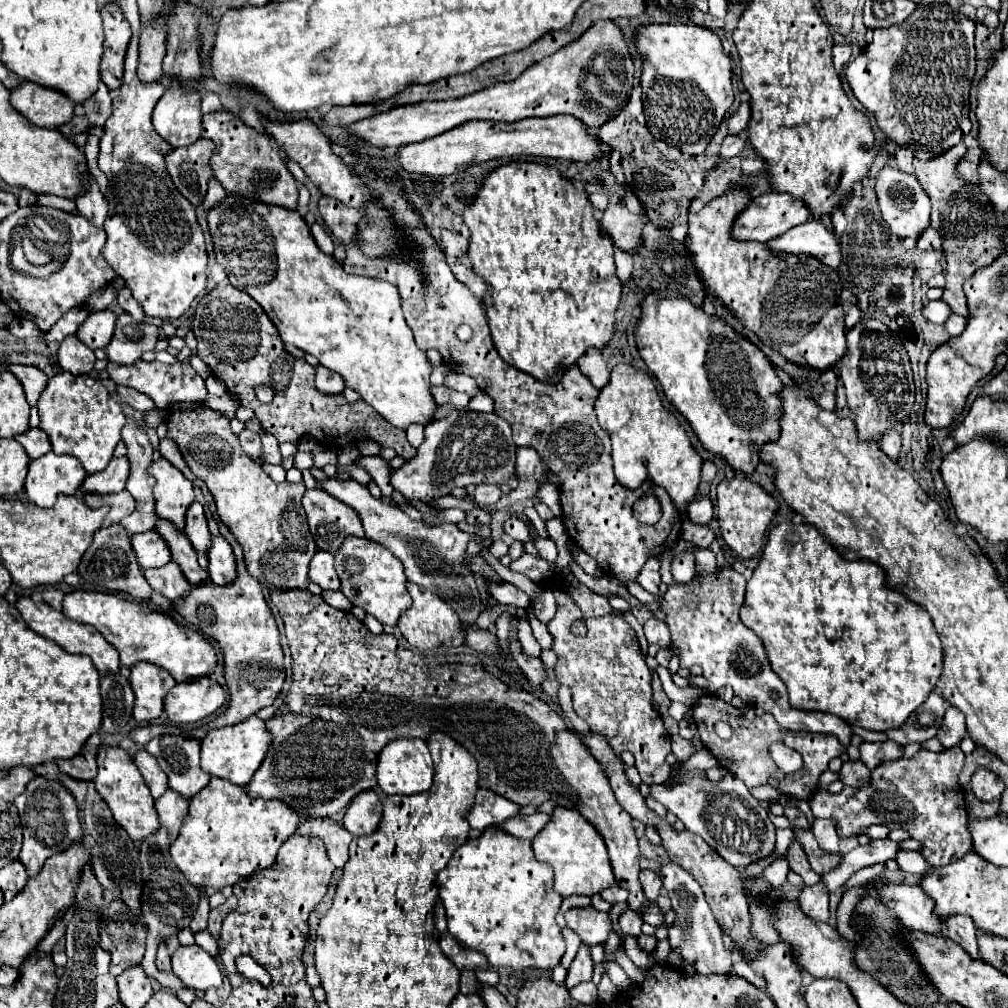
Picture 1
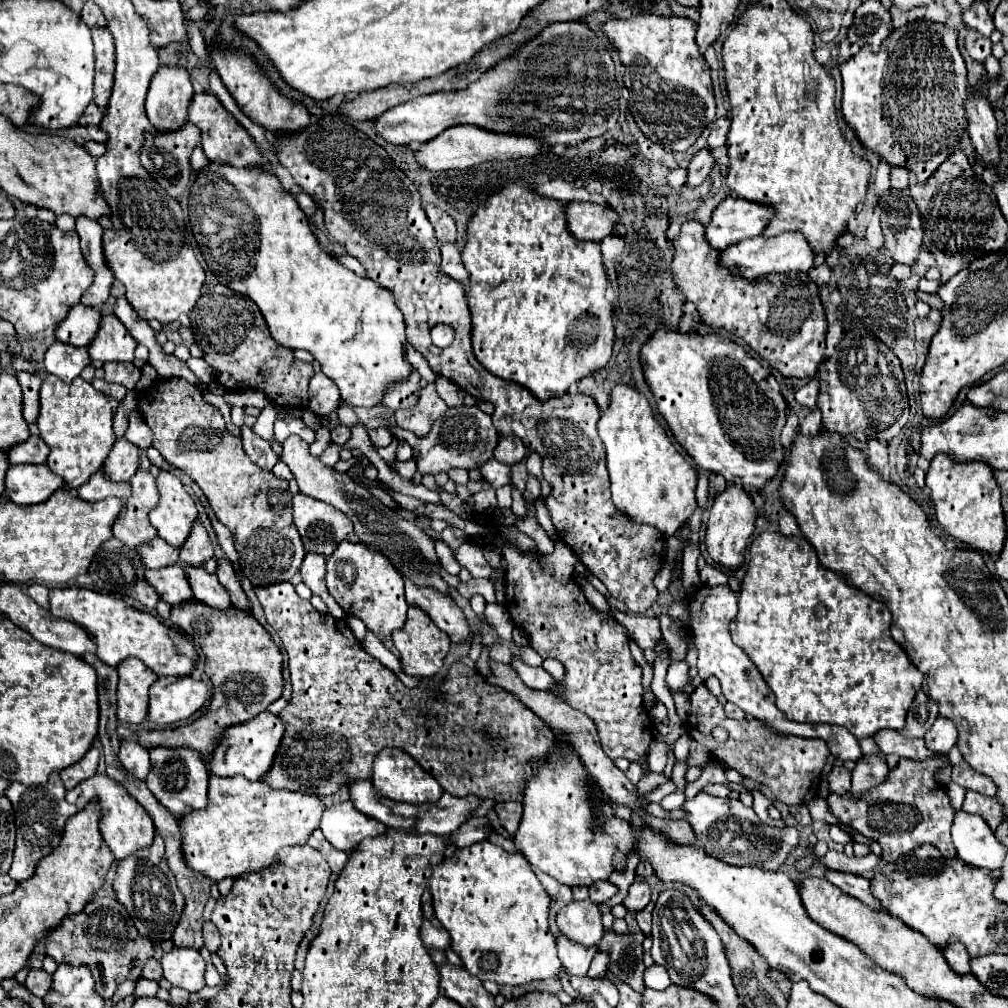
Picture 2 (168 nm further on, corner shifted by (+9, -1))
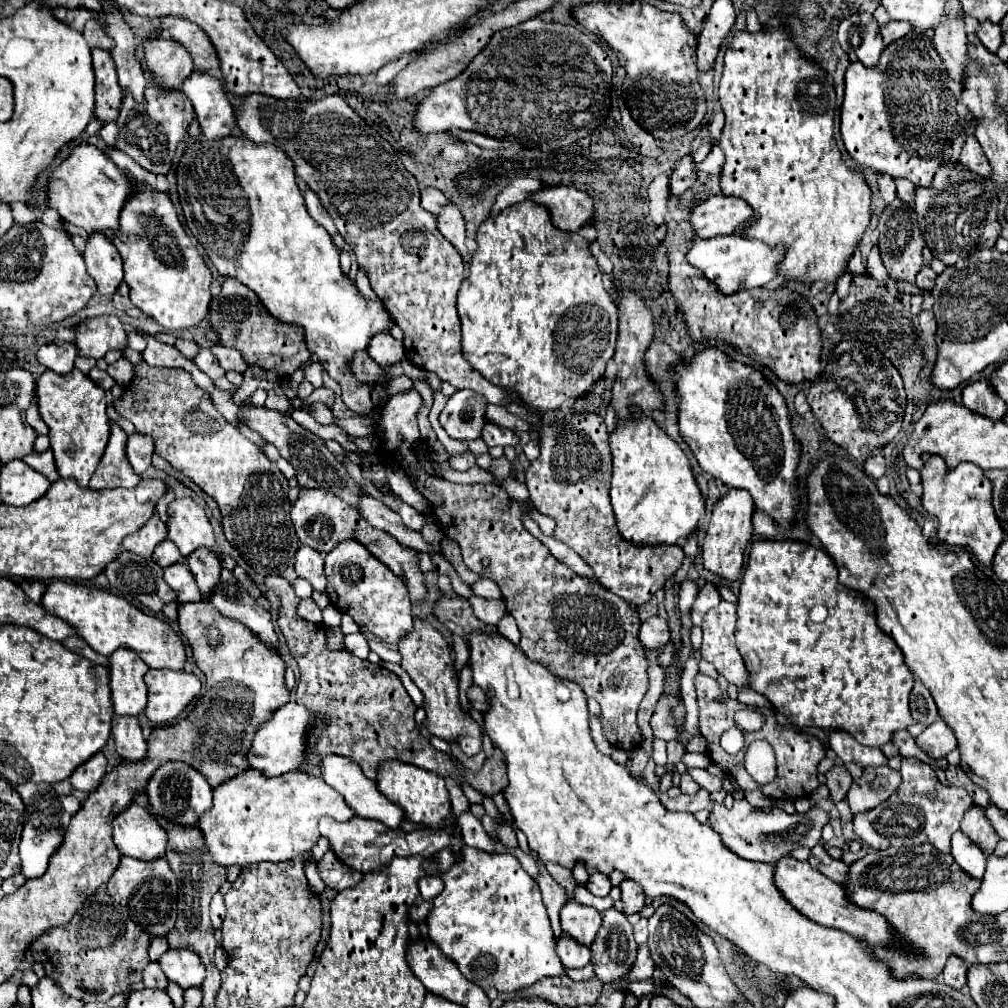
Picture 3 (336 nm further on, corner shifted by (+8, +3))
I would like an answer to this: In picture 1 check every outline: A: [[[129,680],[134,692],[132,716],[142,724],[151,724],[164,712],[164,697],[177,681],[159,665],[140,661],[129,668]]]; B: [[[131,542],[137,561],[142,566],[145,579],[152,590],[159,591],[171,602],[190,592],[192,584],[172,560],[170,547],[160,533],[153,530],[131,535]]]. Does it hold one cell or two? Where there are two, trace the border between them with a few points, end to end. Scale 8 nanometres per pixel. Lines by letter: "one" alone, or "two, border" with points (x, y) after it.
A: one
B: two, border (173, 560), (161, 566), (144, 570)

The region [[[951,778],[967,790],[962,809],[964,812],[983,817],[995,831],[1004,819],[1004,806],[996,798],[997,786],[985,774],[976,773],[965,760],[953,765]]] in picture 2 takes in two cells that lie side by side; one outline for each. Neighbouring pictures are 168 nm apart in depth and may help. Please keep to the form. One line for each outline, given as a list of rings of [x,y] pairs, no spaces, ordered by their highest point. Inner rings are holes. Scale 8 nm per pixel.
[[[965,760],[960,764],[953,765],[951,778],[959,786],[967,791],[985,794],[987,797],[996,797],[997,786],[991,781],[991,778],[985,774],[976,773]]]
[[[967,791],[962,809],[964,812],[983,817],[988,826],[995,831],[1004,819],[1004,806],[996,797],[987,797],[985,794]]]

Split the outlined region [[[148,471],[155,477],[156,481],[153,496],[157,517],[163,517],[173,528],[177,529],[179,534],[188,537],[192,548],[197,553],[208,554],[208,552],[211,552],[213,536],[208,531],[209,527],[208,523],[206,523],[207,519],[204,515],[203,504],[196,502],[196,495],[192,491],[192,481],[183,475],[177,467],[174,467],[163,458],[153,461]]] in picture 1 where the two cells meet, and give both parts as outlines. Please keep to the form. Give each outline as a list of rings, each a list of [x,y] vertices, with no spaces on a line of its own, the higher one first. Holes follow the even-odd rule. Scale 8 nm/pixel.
[[[163,458],[153,461],[148,471],[156,481],[153,496],[157,517],[163,517],[184,535],[188,509],[196,502],[192,481]]]
[[[195,502],[188,509],[185,521],[185,536],[188,537],[192,548],[197,553],[208,554],[211,552],[212,538],[202,503]]]

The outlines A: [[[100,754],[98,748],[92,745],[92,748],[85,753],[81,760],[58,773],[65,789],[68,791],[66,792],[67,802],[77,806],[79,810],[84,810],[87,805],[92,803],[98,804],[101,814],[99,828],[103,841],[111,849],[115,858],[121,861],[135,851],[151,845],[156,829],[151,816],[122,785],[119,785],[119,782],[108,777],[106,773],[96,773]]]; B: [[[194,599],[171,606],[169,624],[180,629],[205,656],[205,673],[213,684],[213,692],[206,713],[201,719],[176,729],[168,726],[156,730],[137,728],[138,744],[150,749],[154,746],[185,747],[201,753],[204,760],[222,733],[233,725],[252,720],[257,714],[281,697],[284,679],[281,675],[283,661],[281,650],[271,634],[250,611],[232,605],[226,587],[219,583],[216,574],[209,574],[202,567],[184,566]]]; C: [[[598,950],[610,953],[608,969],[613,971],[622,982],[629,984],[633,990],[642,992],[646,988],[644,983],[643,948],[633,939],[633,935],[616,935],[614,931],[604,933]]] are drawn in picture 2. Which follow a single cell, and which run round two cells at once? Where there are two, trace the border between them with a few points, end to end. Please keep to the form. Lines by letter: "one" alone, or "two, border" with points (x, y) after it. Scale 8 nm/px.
A: two, border (95, 774), (79, 782), (68, 791)
B: two, border (193, 599), (218, 609), (225, 609), (232, 605)
C: one

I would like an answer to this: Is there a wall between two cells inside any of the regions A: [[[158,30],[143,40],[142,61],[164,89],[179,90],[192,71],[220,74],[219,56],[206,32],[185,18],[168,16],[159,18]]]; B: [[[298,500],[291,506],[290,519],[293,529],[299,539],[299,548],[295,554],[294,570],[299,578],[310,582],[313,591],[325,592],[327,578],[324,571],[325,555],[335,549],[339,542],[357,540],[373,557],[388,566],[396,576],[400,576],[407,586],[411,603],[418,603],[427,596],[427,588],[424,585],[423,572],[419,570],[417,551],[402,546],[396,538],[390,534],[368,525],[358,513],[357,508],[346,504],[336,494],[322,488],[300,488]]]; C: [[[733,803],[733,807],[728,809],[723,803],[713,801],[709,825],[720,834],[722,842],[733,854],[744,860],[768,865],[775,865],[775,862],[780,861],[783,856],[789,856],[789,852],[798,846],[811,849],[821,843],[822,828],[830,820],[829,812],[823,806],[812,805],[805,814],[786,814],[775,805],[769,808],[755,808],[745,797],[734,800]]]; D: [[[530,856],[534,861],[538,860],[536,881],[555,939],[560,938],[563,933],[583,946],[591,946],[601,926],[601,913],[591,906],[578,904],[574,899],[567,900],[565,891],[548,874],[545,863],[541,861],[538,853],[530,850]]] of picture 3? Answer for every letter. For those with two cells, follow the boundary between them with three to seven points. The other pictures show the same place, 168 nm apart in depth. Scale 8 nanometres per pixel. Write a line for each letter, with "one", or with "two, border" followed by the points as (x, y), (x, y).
A: two, border (158, 29), (165, 36), (173, 38), (189, 53), (195, 70)
B: two, border (300, 544), (317, 549), (324, 555)
C: one
D: two, border (567, 900), (558, 912), (560, 928), (563, 932)

